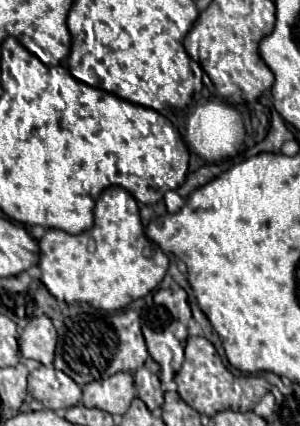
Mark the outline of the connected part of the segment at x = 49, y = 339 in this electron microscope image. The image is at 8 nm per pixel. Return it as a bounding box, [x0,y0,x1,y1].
[19,317,57,365]

